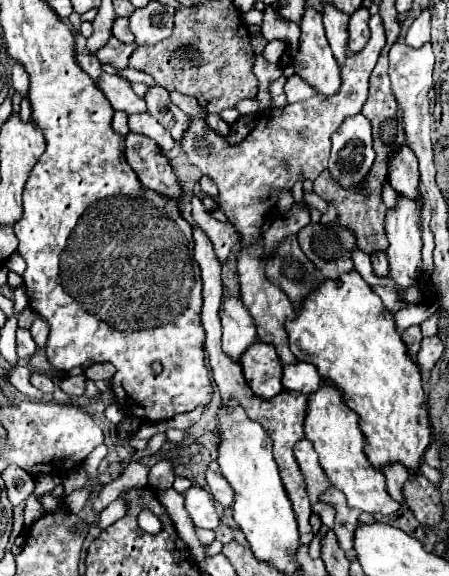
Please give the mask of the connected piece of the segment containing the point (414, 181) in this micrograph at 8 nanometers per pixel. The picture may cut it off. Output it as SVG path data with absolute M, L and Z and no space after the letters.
M404 145L392 159L388 161L388 173L390 173L390 185L396 189L396 193L404 195L406 199L420 199L420 171L418 171L418 159L416 155Z

